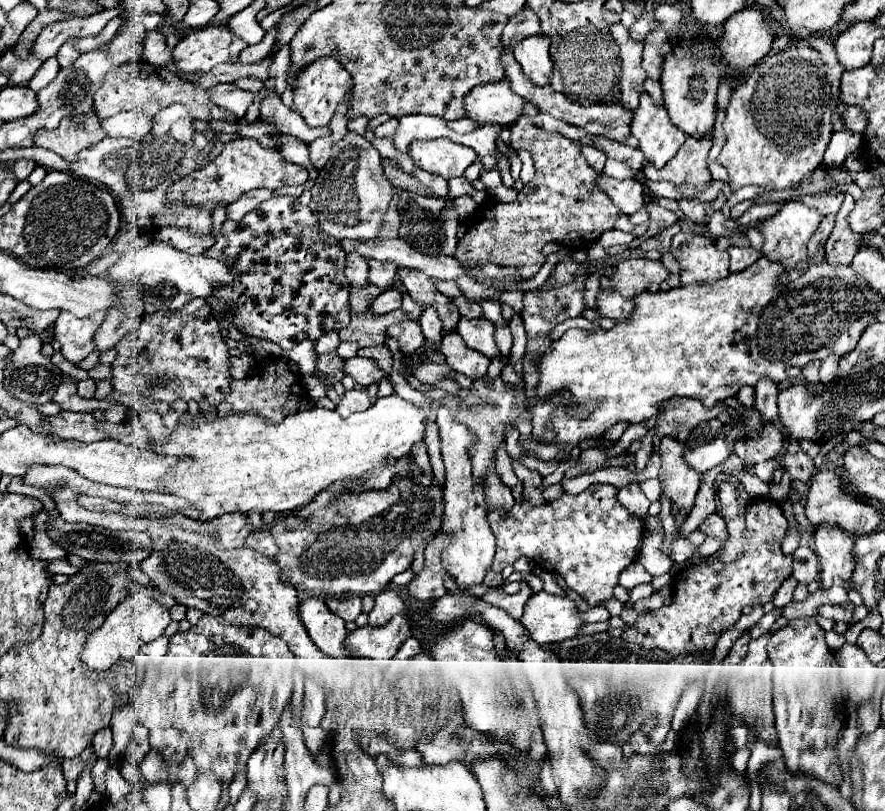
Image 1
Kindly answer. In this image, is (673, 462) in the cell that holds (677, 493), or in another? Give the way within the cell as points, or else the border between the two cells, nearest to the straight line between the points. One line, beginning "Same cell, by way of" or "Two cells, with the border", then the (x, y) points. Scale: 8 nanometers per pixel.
Same cell, by way of (679, 478)

